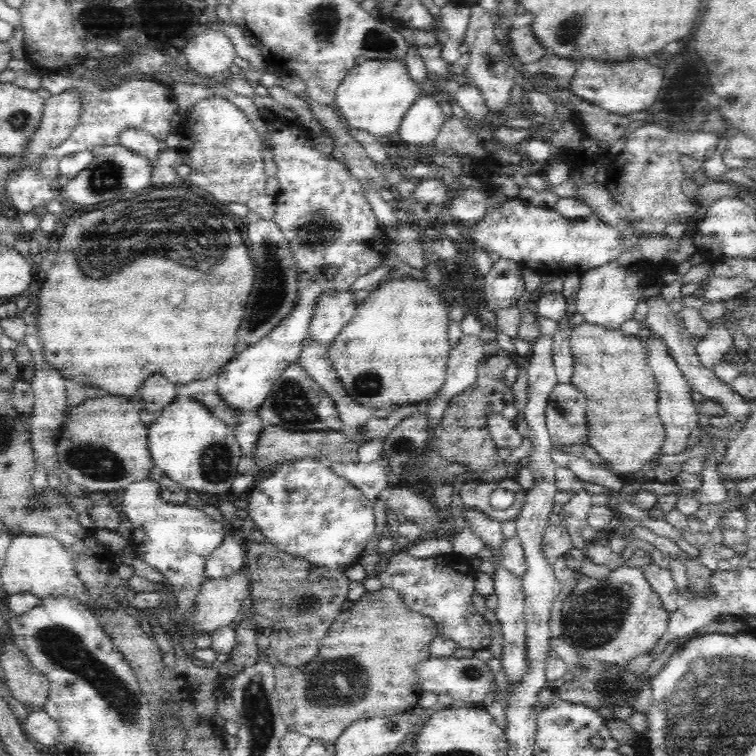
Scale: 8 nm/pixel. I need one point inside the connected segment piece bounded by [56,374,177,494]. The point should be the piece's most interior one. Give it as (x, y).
(104, 447)

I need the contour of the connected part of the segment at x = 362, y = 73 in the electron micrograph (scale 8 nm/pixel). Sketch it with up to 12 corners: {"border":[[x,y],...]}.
{"border":[[366,59],[337,91],[350,125],[384,139],[421,98],[400,59]]}

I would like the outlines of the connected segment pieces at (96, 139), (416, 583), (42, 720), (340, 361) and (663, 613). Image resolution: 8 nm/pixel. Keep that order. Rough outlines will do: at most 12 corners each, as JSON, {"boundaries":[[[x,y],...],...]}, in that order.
{"boundaries":[[[45,68],[50,95],[84,98],[74,131],[49,157],[116,145],[131,128],[162,142],[171,88],[136,79],[108,91]],[[395,550],[376,577],[457,647],[489,648],[475,573],[454,552]],[[44,707],[23,718],[23,728],[42,750],[60,742],[60,729]],[[376,285],[328,350],[372,409],[446,378],[447,297]],[[640,568],[580,573],[562,638],[623,666],[664,637],[672,614]]]}

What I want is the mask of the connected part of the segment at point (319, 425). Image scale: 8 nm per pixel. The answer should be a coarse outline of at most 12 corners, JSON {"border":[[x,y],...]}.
{"border":[[299,363],[256,414],[266,427],[341,430],[336,403]]}

